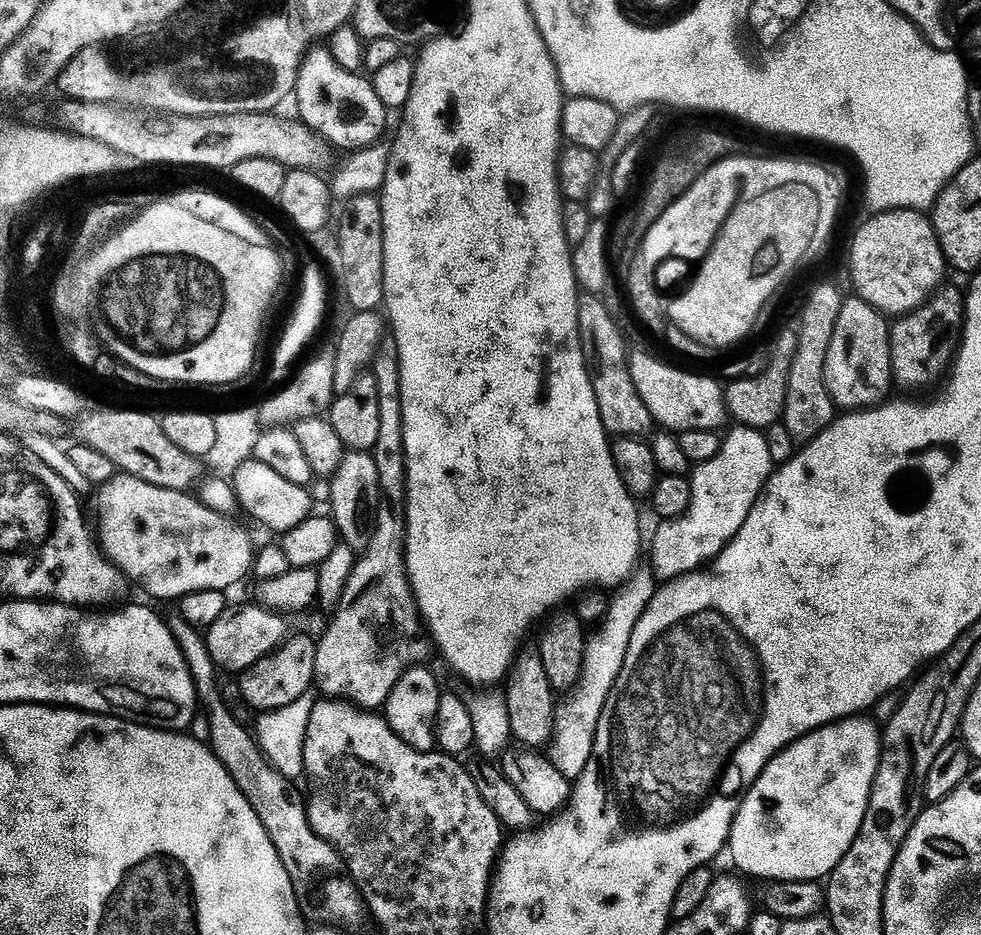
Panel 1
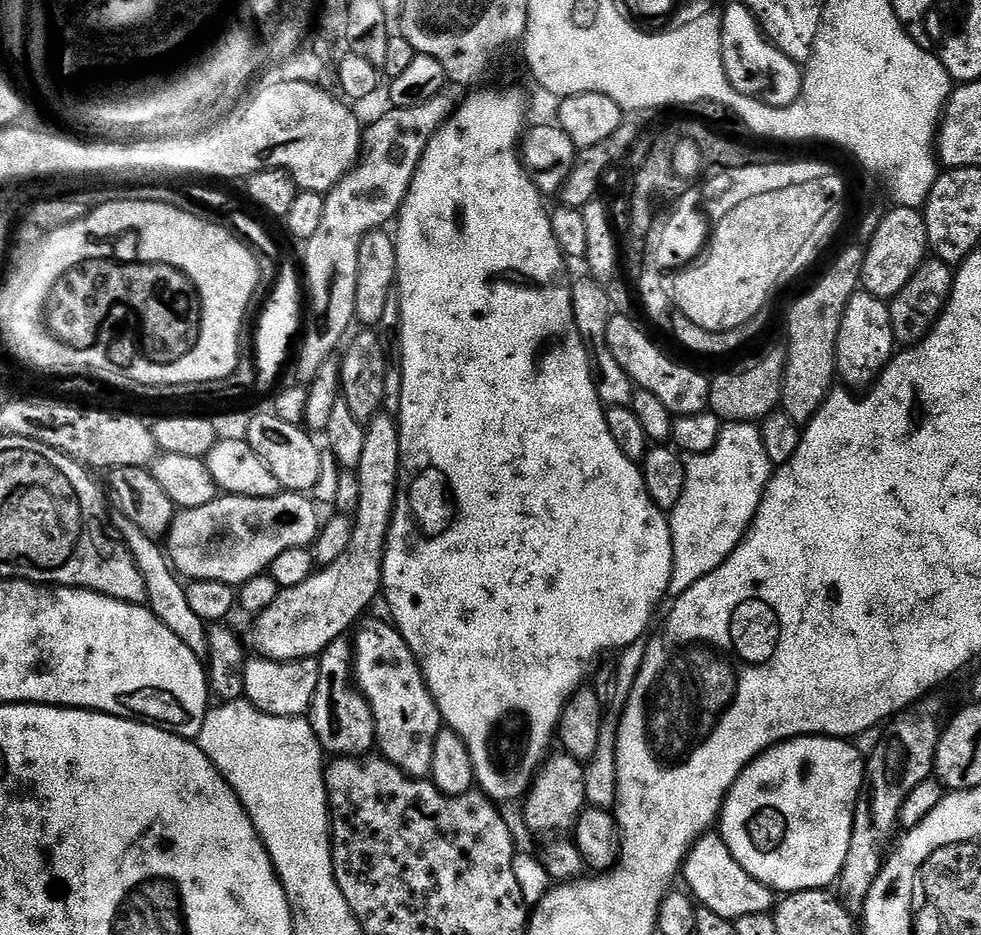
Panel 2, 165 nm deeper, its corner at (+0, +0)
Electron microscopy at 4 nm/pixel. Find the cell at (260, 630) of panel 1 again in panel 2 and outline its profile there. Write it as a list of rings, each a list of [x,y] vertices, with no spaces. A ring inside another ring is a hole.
[[[378,415],[367,425],[366,450],[362,452],[358,477],[361,484],[361,501],[358,502],[352,541],[346,554],[313,572],[310,578],[306,578],[306,582],[293,588],[281,588],[276,601],[255,617],[251,647],[256,647],[255,651],[259,655],[266,656],[269,660],[310,660],[319,657],[320,653],[326,650],[326,646],[341,639],[345,635],[344,631],[375,602],[376,596],[378,600],[381,595],[384,583],[384,548],[388,545],[388,531],[392,528],[392,517],[396,515],[398,497],[402,492],[400,430],[391,415]]]

